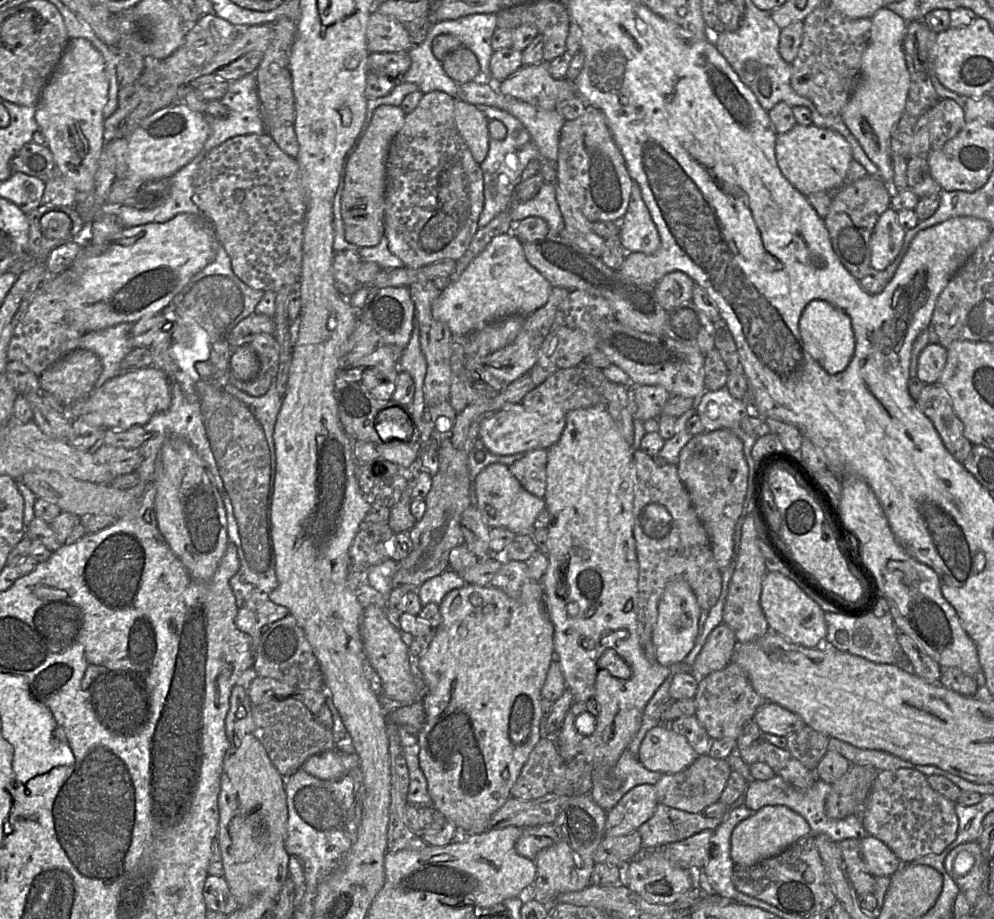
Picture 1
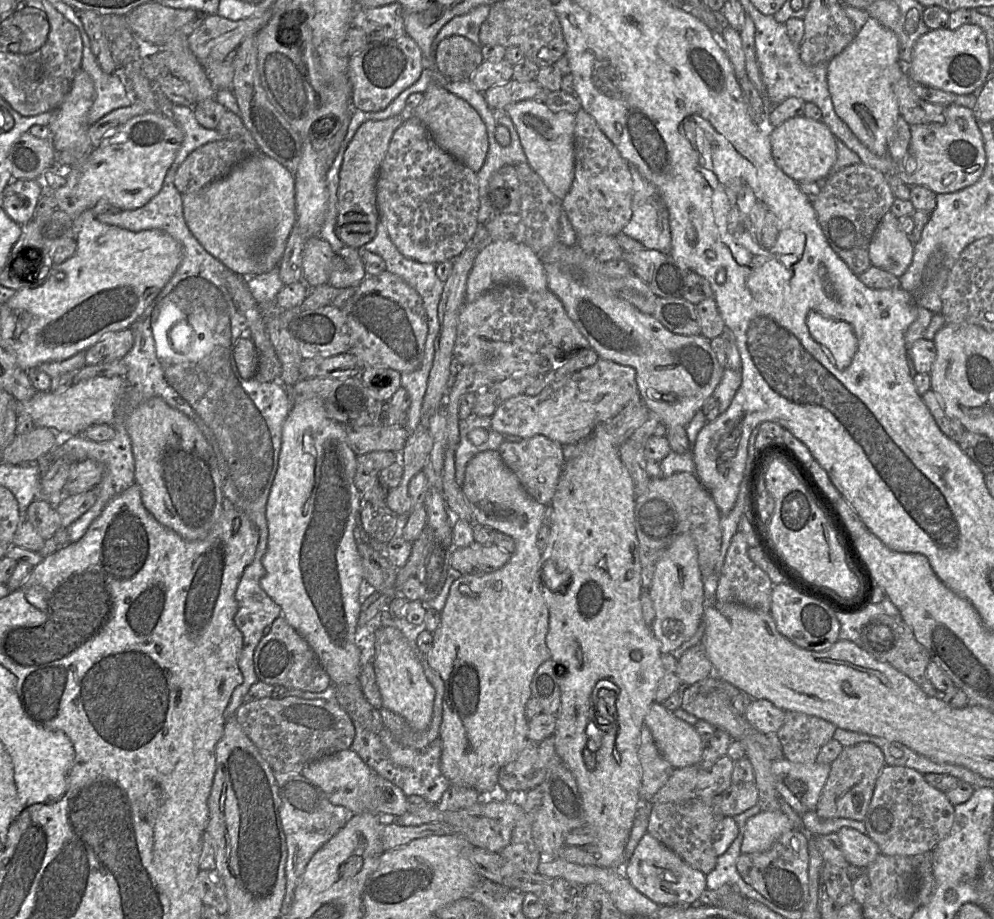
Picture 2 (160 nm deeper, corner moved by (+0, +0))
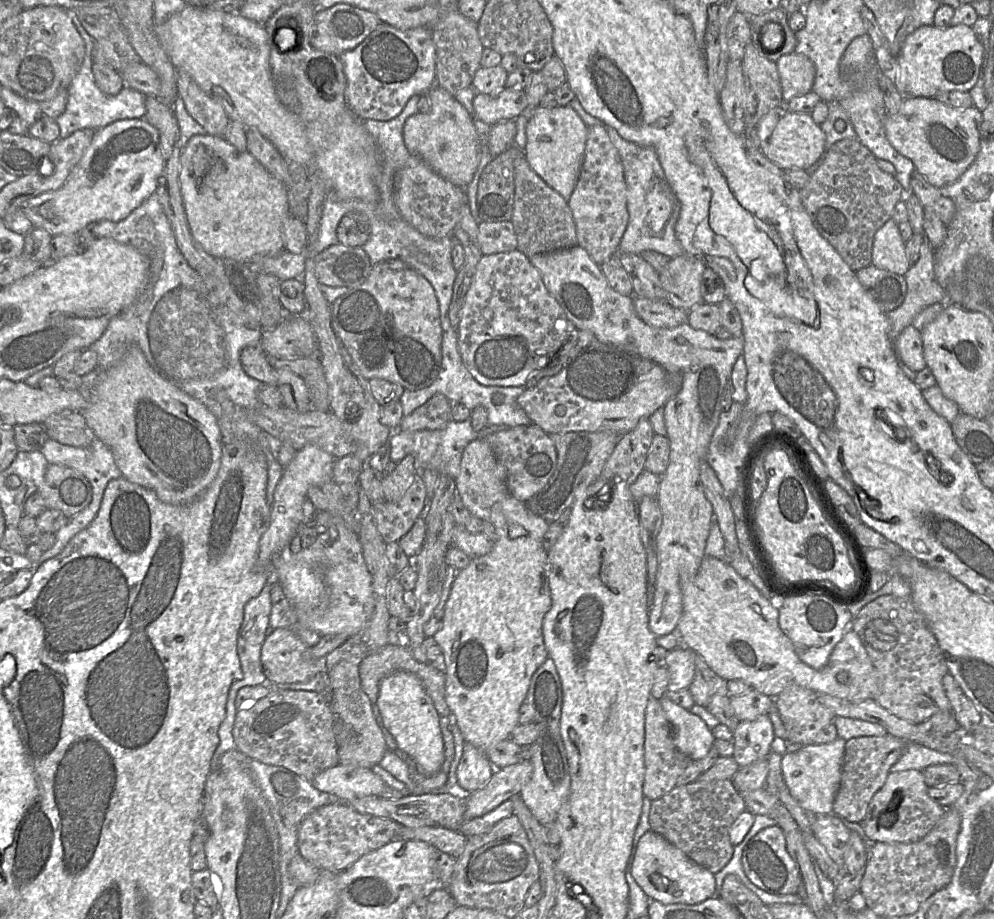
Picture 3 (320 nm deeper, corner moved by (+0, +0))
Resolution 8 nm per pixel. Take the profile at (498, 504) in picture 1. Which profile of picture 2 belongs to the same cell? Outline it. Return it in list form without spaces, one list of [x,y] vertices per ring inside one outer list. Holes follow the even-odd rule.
[[[497,450],[482,451],[470,459],[462,491],[472,510],[473,524],[490,526],[511,536],[516,548],[502,568],[490,573],[463,574],[452,584],[441,612],[441,623],[433,632],[433,647],[422,657],[445,684],[439,736],[442,741],[441,771],[451,784],[474,788],[482,797],[489,797],[498,791],[500,769],[515,760],[527,744],[529,720],[525,715],[525,706],[532,697],[531,682],[539,666],[551,659],[546,643],[549,608],[539,580],[539,570],[544,566],[542,552],[537,545],[547,506],[527,493]]]

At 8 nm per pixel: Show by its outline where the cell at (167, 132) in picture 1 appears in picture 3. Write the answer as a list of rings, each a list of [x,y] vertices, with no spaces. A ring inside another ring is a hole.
[[[123,119],[96,130],[91,144],[72,168],[61,187],[30,198],[22,206],[33,228],[42,228],[52,236],[77,233],[90,223],[118,222],[138,208],[157,189],[163,171],[163,156],[158,130],[145,119]]]

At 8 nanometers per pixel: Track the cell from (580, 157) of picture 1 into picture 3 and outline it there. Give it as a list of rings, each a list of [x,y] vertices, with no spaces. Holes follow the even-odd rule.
[[[588,126],[584,160],[575,189],[568,200],[576,224],[578,245],[598,264],[619,250],[629,220],[624,167],[605,126]]]

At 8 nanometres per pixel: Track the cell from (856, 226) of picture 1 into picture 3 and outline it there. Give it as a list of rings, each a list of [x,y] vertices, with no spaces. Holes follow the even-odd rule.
[[[842,139],[834,143],[829,149],[827,156],[823,163],[818,167],[818,169],[810,175],[808,183],[799,190],[800,197],[804,208],[811,217],[815,227],[818,229],[820,234],[832,245],[832,247],[838,252],[846,264],[854,271],[858,271],[872,263],[872,245],[876,232],[890,219],[896,204],[903,200],[906,194],[903,190],[902,185],[897,181],[897,179],[883,172],[876,163],[876,157],[871,153],[871,151],[865,147],[858,139]]]

